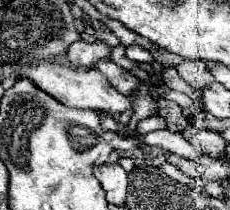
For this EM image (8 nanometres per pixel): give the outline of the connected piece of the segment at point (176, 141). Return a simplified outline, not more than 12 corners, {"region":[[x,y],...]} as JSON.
{"region":[[168,128],[140,136],[146,144],[164,146],[186,158],[202,156],[190,142]]}

